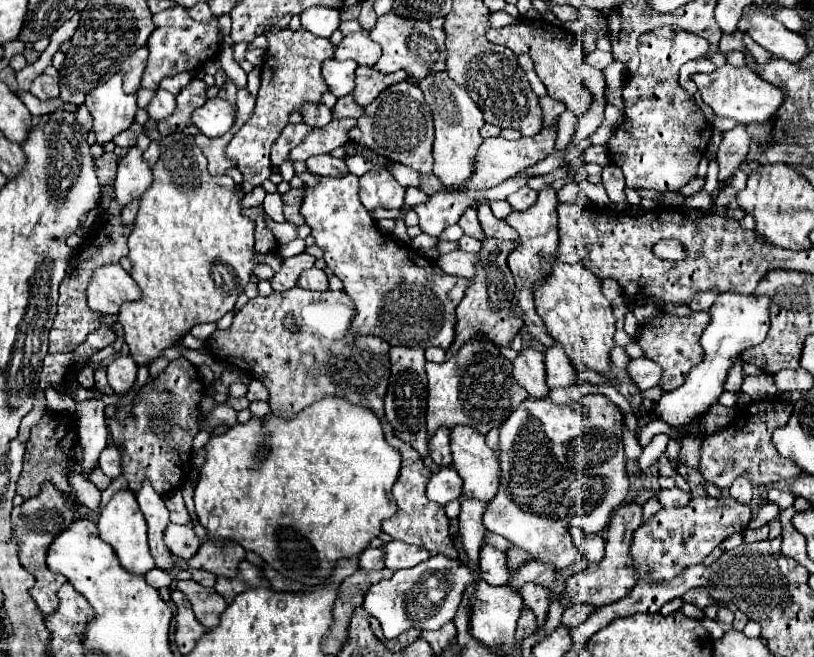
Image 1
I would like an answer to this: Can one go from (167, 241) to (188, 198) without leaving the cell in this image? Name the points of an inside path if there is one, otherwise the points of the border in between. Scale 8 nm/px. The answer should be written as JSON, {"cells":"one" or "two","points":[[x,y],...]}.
{"cells":"one","points":[[168,227]]}

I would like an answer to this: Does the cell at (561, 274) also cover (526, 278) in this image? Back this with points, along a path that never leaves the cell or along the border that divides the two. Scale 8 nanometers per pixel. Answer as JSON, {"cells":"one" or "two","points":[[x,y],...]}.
{"cells":"two","points":[[552,263],[550,274],[538,282],[538,287],[534,292],[534,300],[537,315],[542,319],[545,331],[556,341],[557,345]]}

